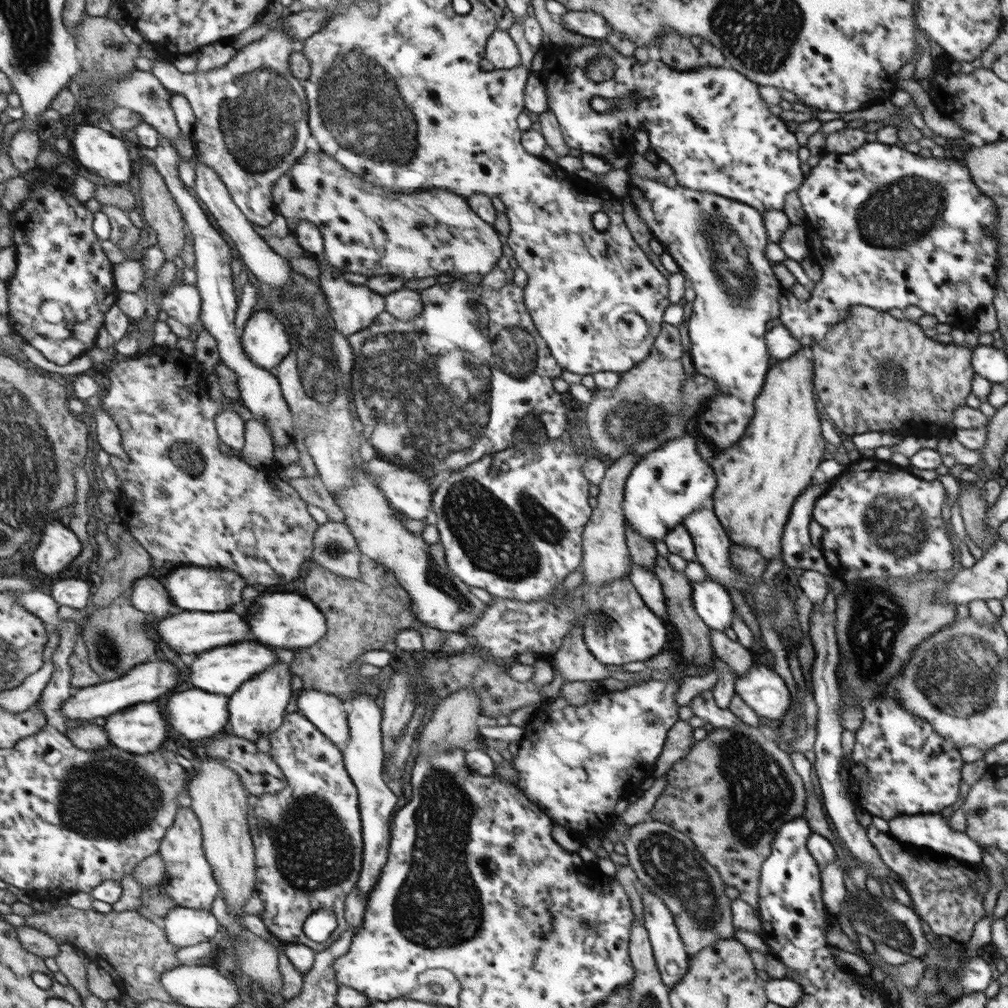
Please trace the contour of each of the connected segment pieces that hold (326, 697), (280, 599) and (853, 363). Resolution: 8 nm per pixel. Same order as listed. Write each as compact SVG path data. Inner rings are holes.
M305 689L299 696L299 712L314 722L336 745L343 750L349 745L350 705L338 696L316 689Z
M278 592L278 594L259 595L249 614L248 624L252 626L252 632L258 642L295 652L318 645L330 629L326 614L305 594Z
M852 306L848 310L846 318L831 329L824 341L812 345L811 349L814 351L814 366L818 366L818 400L822 402L822 408L827 419L842 434L853 435L872 431L887 433L892 431L901 437L917 435L940 439L948 436L953 431L952 417L954 417L954 411L958 407L966 405L968 395L972 392L973 378L976 376L974 369L972 369L972 347L955 345L954 343L941 344L928 338L917 323L909 321L907 318L896 319L888 311L876 310L870 306Z

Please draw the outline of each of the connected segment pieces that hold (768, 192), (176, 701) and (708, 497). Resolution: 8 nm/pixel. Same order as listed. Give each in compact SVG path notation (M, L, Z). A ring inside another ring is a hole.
M594 39L592 43L576 48L566 44L560 51L550 54L540 74L548 90L548 105L556 115L564 142L569 148L600 157L608 153L629 153L633 148L634 133L638 127L644 126L648 131L650 148L660 160L670 164L678 185L726 195L726 198L756 207L760 212L783 211L785 196L798 192L805 182L798 160L800 146L796 136L786 130L786 124L780 117L770 114L762 98L758 98L756 83L730 66L714 68L704 63L694 70L678 71L656 56L640 64L634 56L620 54L607 40ZM600 54L608 54L616 66L615 74L608 81L592 81L585 72L588 62L596 60ZM594 98L610 100L616 110L606 113L594 110Z
M186 690L174 694L170 700L166 700L165 713L168 722L174 730L180 732L189 741L195 744L197 741L212 738L223 732L230 724L232 699L225 695L213 694L206 690Z
M688 433L682 438L670 440L656 450L652 450L646 456L642 456L638 463L632 468L624 487L622 510L624 518L627 520L625 525L630 525L636 529L644 539L655 544L657 540L665 540L666 533L670 529L684 524L686 517L696 509L700 509L704 504L710 504L716 491L716 478L710 463L698 454L697 440Z

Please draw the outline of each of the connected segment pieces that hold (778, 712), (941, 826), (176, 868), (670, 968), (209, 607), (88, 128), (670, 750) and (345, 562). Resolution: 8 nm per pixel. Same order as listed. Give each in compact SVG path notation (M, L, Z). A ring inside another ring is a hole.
M758 662L735 680L737 695L760 717L782 720L791 705L786 682L768 665Z
M941 814L896 816L888 822L888 833L893 834L900 842L930 846L940 854L950 854L976 866L981 864L982 848L965 831L949 829L948 820Z
M192 807L181 808L176 824L163 841L160 853L169 867L166 892L176 898L178 907L212 910L216 898L222 896L222 885L218 882L214 865L206 854L204 826Z
M642 882L644 926L649 934L653 956L662 983L672 988L688 970L688 960L684 943L675 925L675 920L664 902L652 894Z
M196 565L177 566L160 579L168 588L174 604L178 604L184 611L204 611L205 613L232 610L234 604L242 602L242 594L248 585L246 578L234 570L212 569Z
M95 124L78 125L73 142L77 158L90 172L118 184L130 184L130 180L136 175L134 173L134 160L130 156L125 138L118 132L108 132Z
M679 720L669 730L669 741L661 757L658 758L657 769L652 772L654 778L663 776L670 770L670 767L680 759L686 757L696 744L693 739L692 725L687 721Z
M330 520L324 523L315 539L315 560L326 569L350 578L360 578L360 547L352 527L344 522Z

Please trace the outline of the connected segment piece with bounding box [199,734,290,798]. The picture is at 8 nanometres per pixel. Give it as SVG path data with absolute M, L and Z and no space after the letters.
M224 734L222 740L214 740L214 742L204 750L200 749L199 751L214 755L214 757L218 757L220 761L224 761L226 765L234 767L234 769L242 775L242 779L244 779L246 787L248 787L251 794L260 796L260 798L262 798L264 794L278 794L278 792L283 792L290 786L290 779L288 779L288 775L284 773L284 769L280 767L280 763L276 761L276 757L274 757L271 752L262 752L262 750L258 748L258 744L252 740Z

